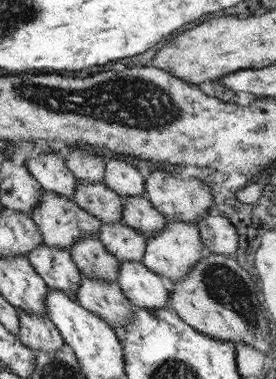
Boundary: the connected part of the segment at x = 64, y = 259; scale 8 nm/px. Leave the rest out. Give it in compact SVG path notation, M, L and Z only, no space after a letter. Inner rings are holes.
M41 242L41 246L37 246L25 256L35 268L35 272L45 280L49 290L59 290L65 292L69 298L75 298L81 284L81 272L73 264L67 250L49 248Z

